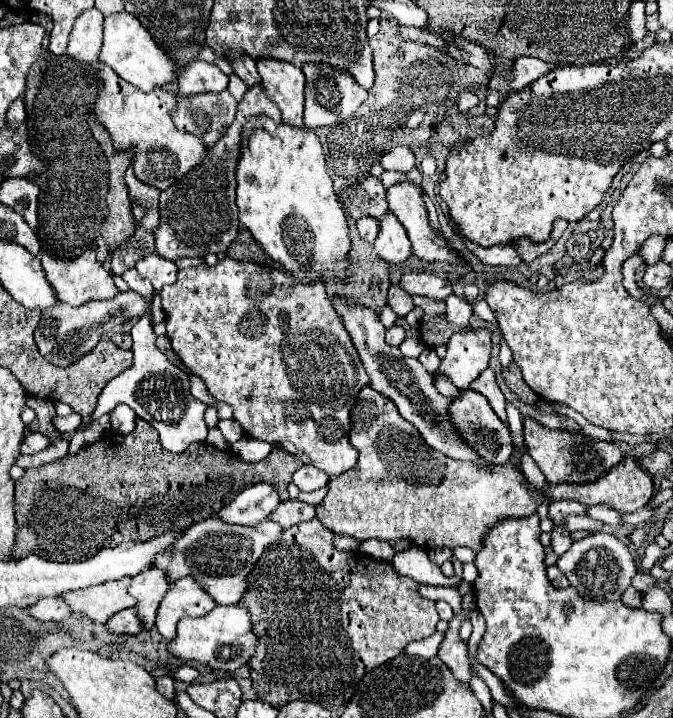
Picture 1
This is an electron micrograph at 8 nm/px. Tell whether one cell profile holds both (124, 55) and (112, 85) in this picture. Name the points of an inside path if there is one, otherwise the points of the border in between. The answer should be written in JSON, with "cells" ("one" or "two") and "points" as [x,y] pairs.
{"cells":"two","points":[[98,60],[103,60],[122,80],[128,81],[131,85],[143,91],[149,92],[156,86],[166,88]]}

